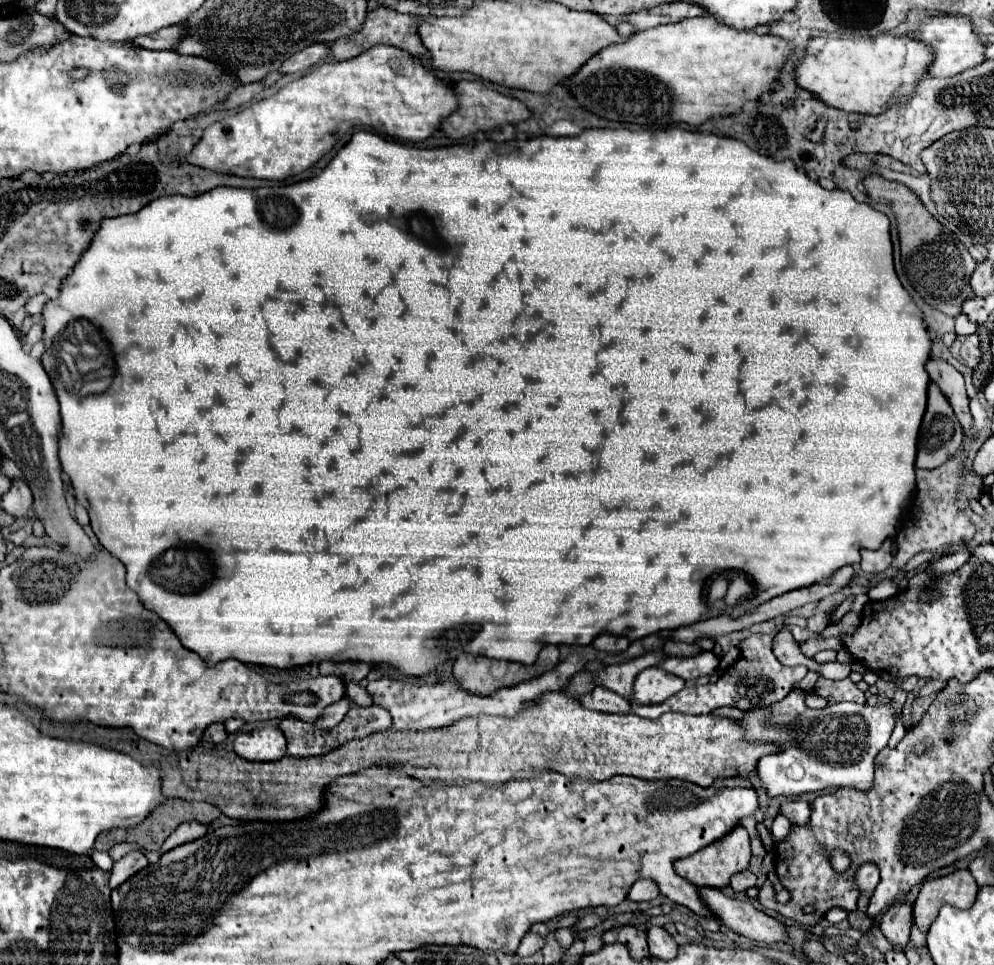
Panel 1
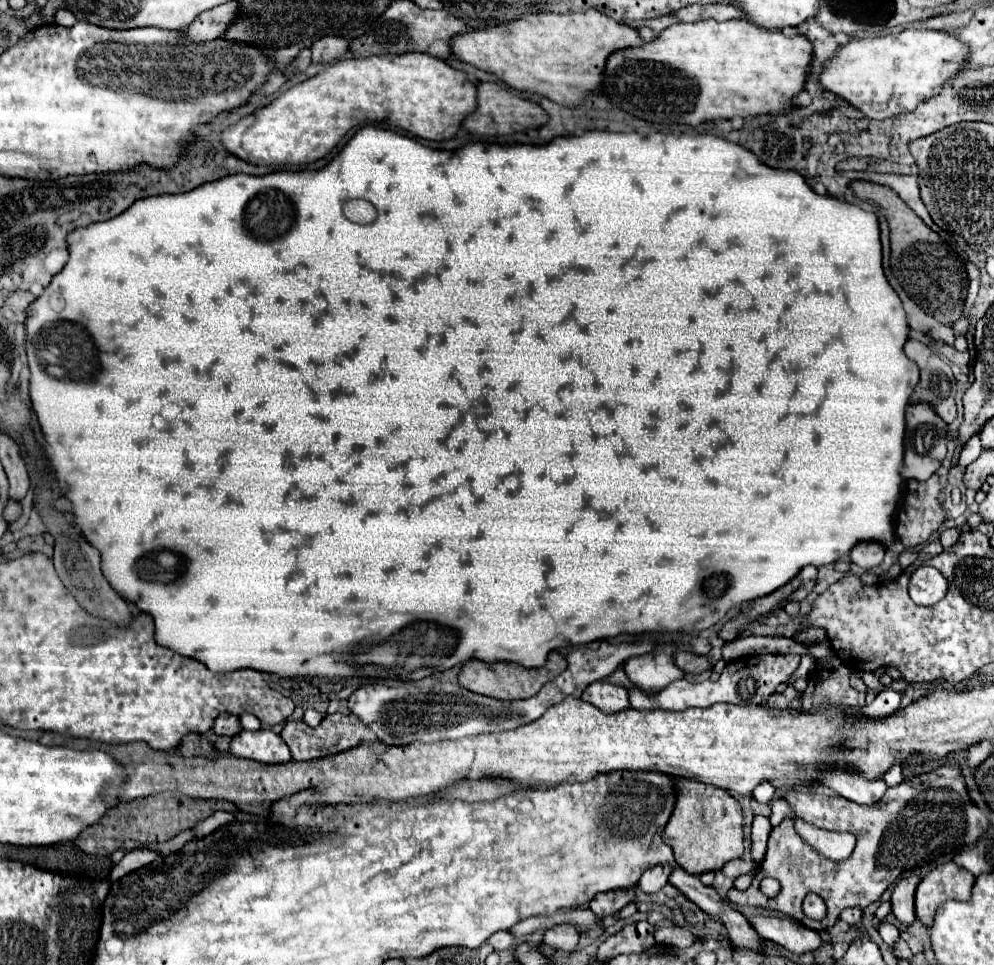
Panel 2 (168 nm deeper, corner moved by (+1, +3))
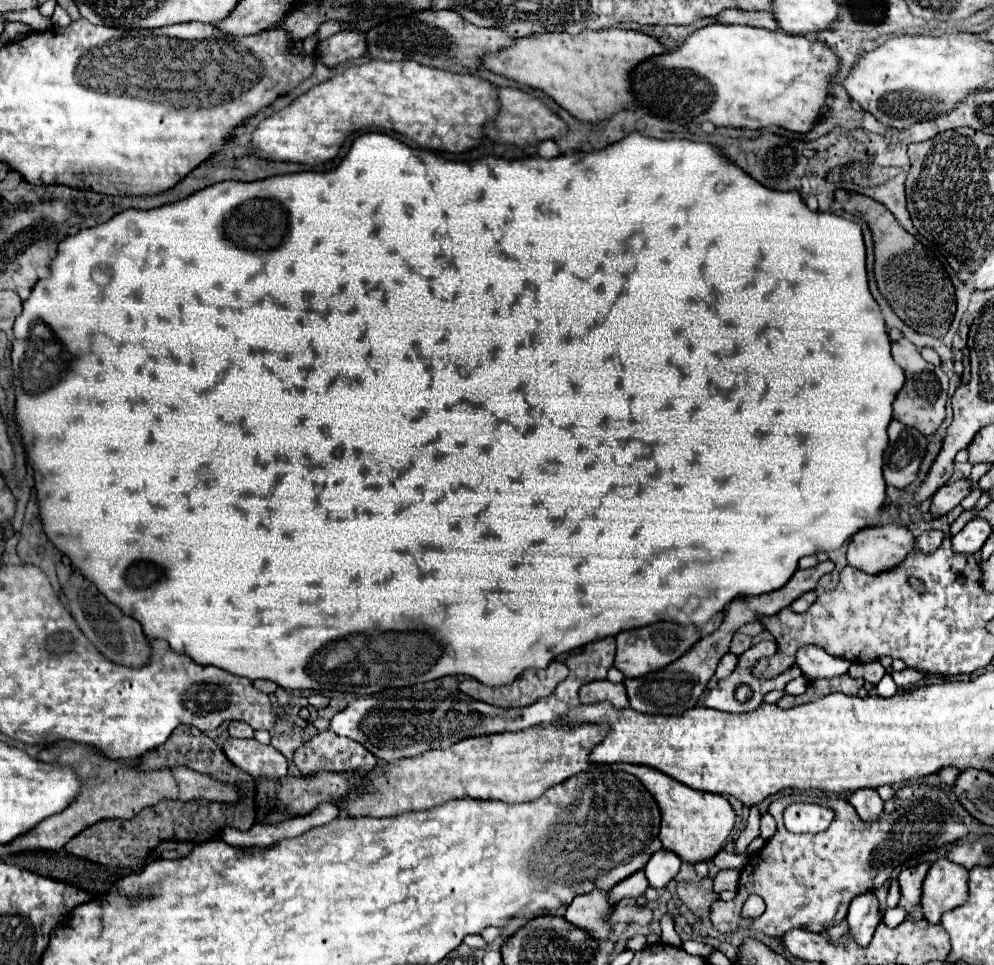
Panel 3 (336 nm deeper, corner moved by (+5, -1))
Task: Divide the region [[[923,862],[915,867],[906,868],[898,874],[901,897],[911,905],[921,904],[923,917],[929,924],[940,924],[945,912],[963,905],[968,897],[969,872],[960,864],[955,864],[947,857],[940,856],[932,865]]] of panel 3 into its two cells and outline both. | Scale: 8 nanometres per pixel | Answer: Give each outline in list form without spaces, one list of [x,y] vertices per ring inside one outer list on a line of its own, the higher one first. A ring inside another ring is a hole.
[[[940,856],[927,871],[920,904],[929,924],[940,924],[945,912],[963,905],[968,897],[969,872],[960,864]]]
[[[923,862],[915,867],[906,868],[898,874],[898,882],[901,889],[901,897],[911,905],[920,903],[923,882],[930,865]]]

